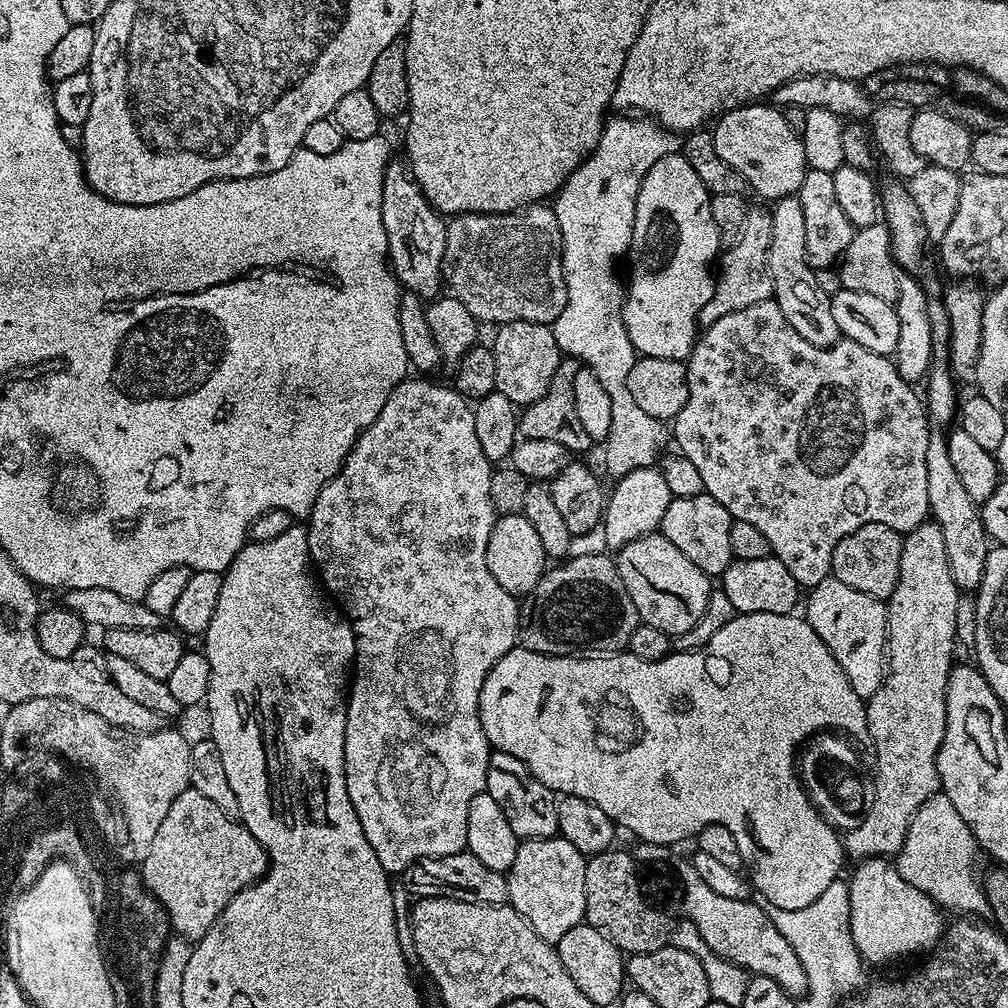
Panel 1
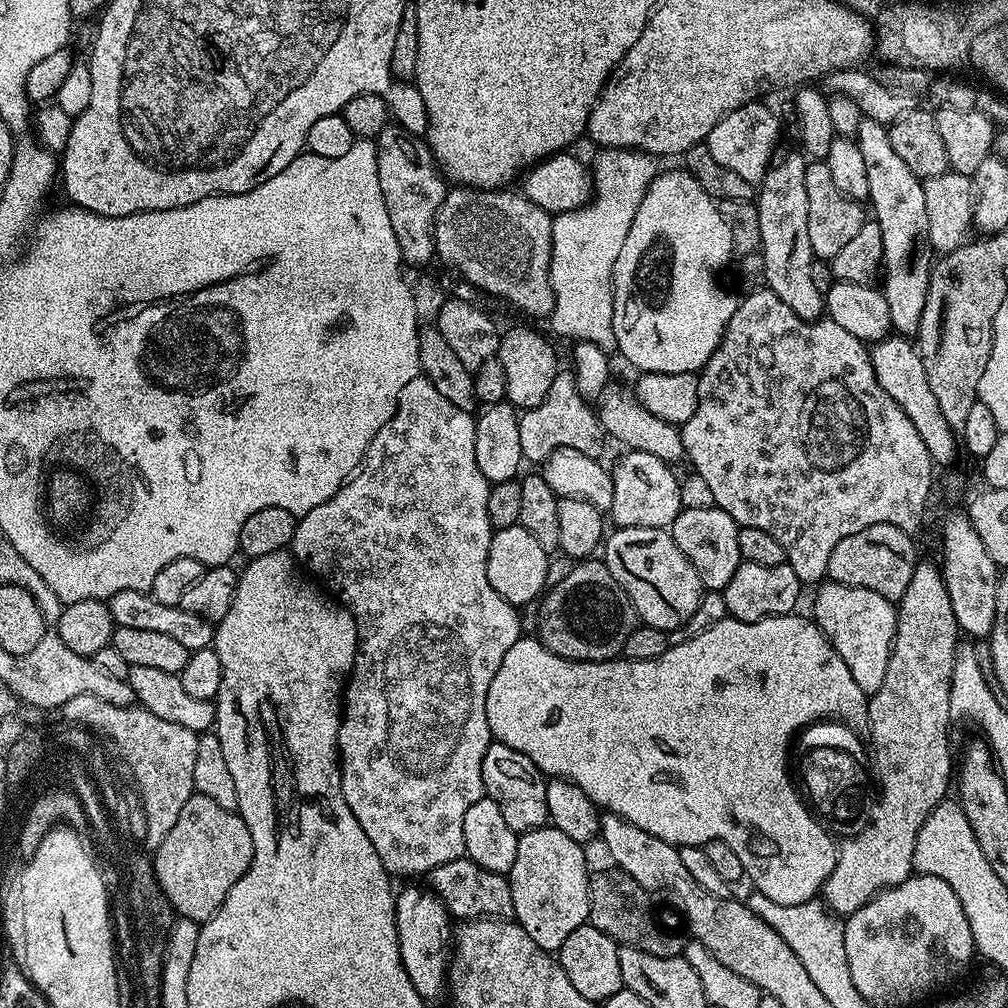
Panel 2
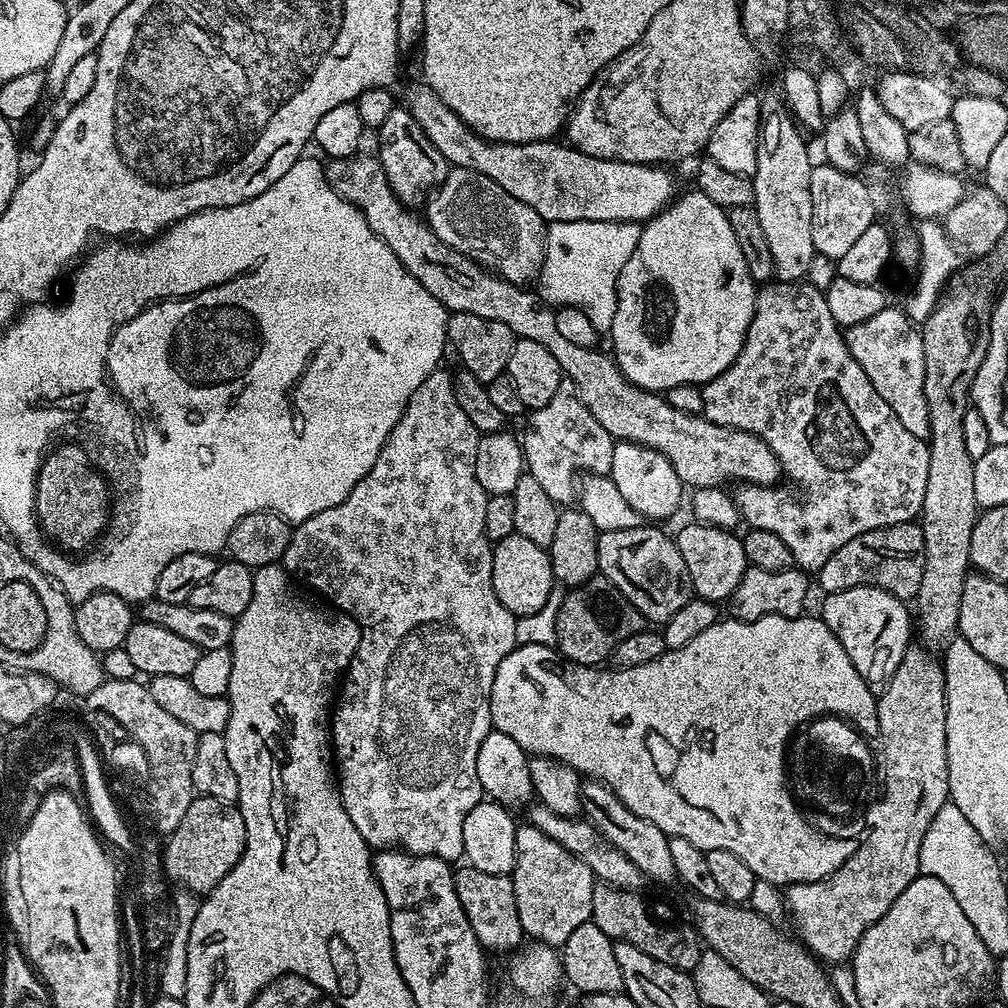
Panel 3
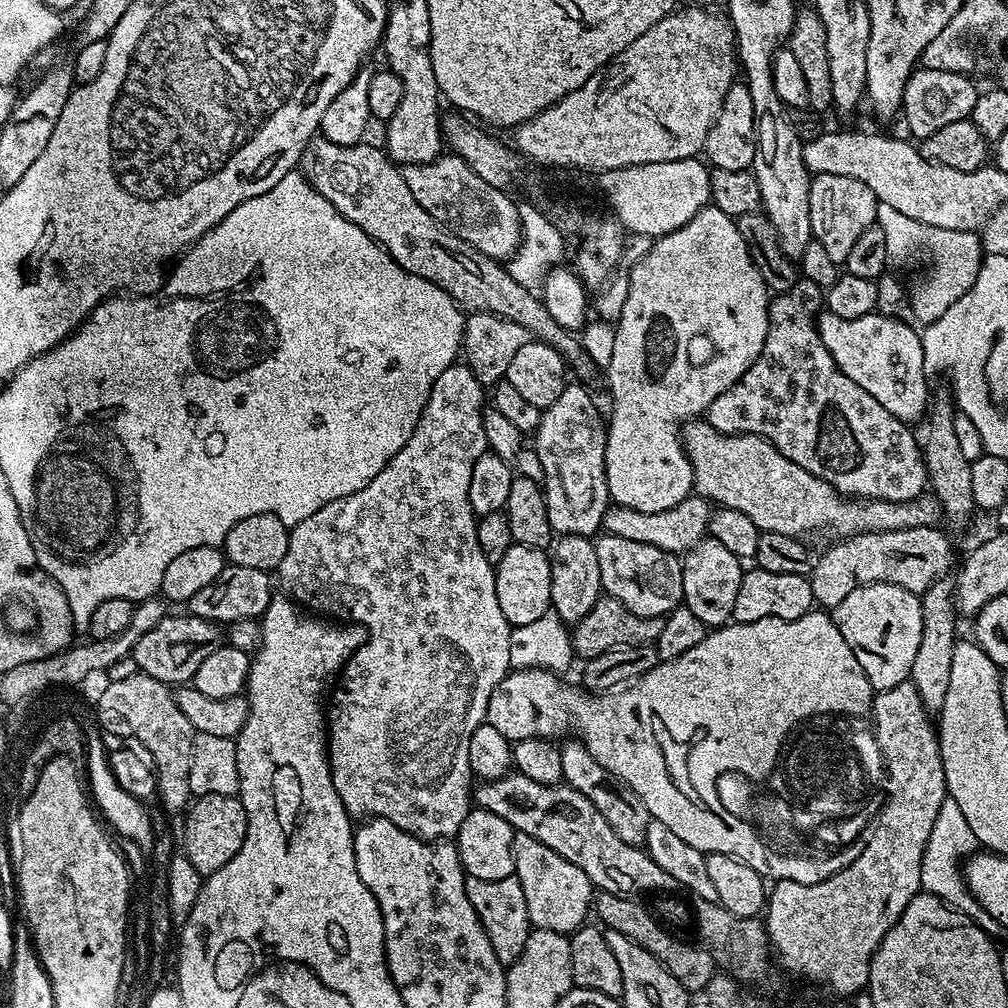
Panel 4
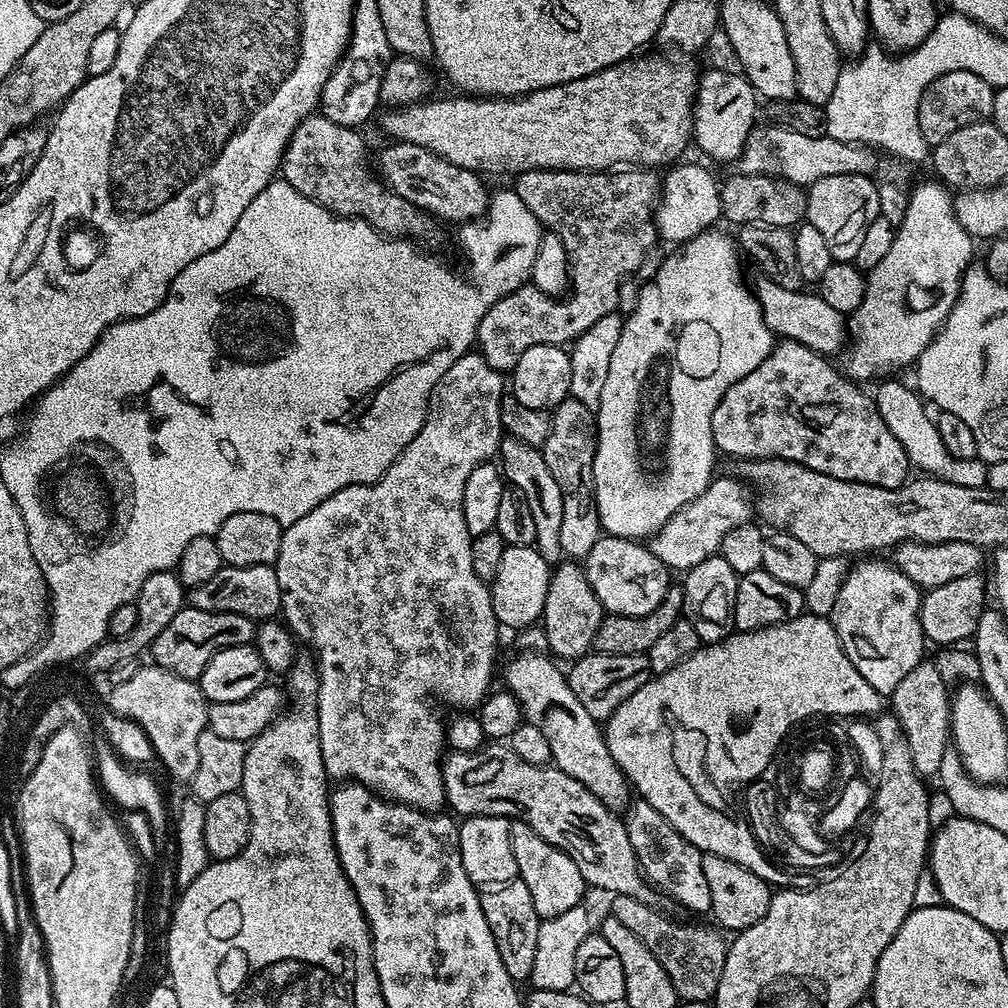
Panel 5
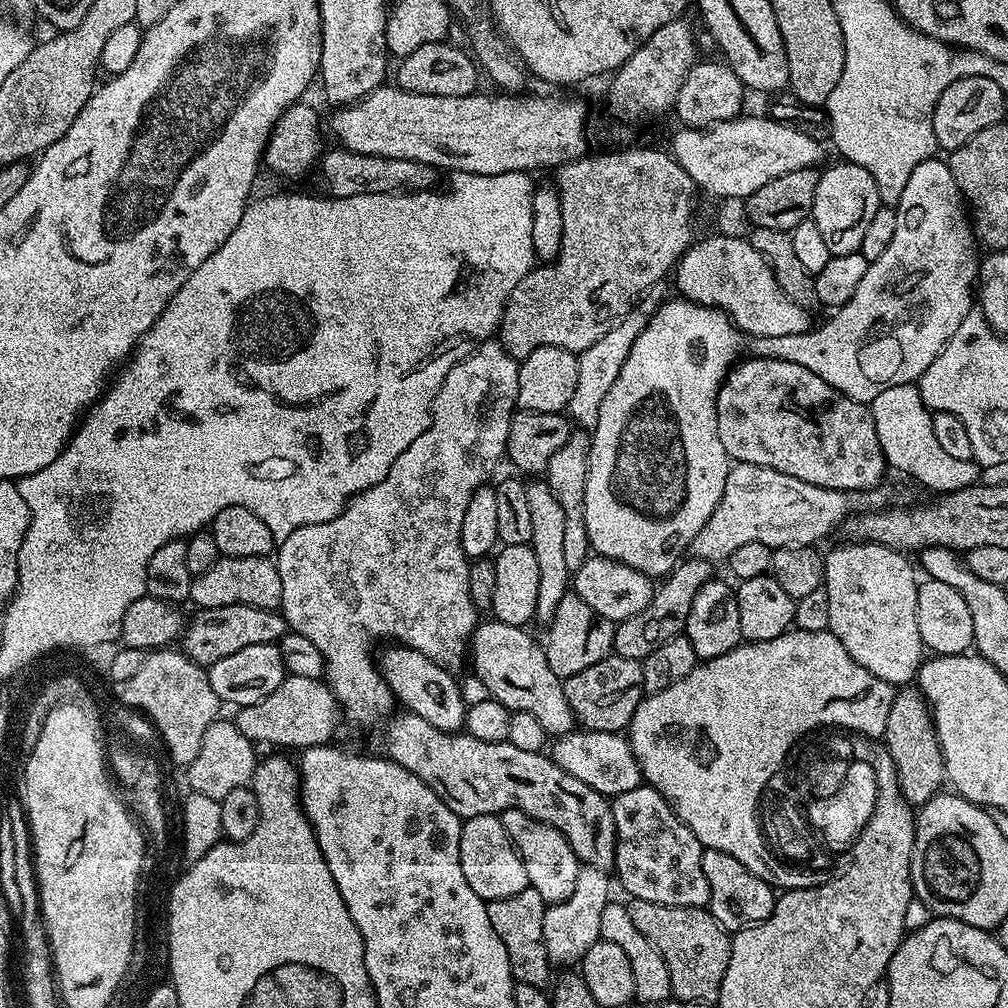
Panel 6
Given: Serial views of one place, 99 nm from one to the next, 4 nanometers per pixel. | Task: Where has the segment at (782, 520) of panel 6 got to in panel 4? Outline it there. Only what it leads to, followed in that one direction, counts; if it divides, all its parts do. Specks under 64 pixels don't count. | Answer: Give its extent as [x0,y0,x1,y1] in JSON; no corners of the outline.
[602,494,709,554]

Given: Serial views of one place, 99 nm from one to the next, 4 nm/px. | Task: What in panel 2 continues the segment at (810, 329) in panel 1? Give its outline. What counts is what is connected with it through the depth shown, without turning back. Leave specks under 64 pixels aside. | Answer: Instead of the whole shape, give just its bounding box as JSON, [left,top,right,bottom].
[754,152,825,321]

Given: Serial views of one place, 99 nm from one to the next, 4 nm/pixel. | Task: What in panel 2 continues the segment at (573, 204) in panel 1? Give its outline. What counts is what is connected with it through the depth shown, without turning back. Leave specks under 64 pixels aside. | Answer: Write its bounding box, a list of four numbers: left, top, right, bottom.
[550,148,657,350]

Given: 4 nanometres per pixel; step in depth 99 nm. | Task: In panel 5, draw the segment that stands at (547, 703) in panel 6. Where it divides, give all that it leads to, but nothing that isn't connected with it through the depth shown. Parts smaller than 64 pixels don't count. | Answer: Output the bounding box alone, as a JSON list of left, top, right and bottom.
[504,652,634,813]

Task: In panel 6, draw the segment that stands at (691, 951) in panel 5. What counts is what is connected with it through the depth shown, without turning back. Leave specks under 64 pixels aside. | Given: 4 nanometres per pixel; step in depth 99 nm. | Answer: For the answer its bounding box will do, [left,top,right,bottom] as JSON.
[627,899,732,1006]

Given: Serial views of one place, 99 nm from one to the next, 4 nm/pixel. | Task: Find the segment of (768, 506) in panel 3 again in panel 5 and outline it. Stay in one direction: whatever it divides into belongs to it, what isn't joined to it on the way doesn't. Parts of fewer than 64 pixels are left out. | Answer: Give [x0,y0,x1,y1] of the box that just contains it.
[712,339,910,488]

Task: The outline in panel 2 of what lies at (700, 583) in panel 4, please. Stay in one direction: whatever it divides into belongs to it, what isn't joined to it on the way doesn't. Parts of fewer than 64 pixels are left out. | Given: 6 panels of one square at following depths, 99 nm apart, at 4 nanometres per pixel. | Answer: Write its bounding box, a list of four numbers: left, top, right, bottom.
[670,506,741,590]

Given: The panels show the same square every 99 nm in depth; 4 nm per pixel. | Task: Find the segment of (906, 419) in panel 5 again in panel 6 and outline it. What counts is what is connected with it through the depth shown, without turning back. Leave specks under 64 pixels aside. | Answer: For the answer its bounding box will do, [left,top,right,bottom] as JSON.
[870,384,982,494]

